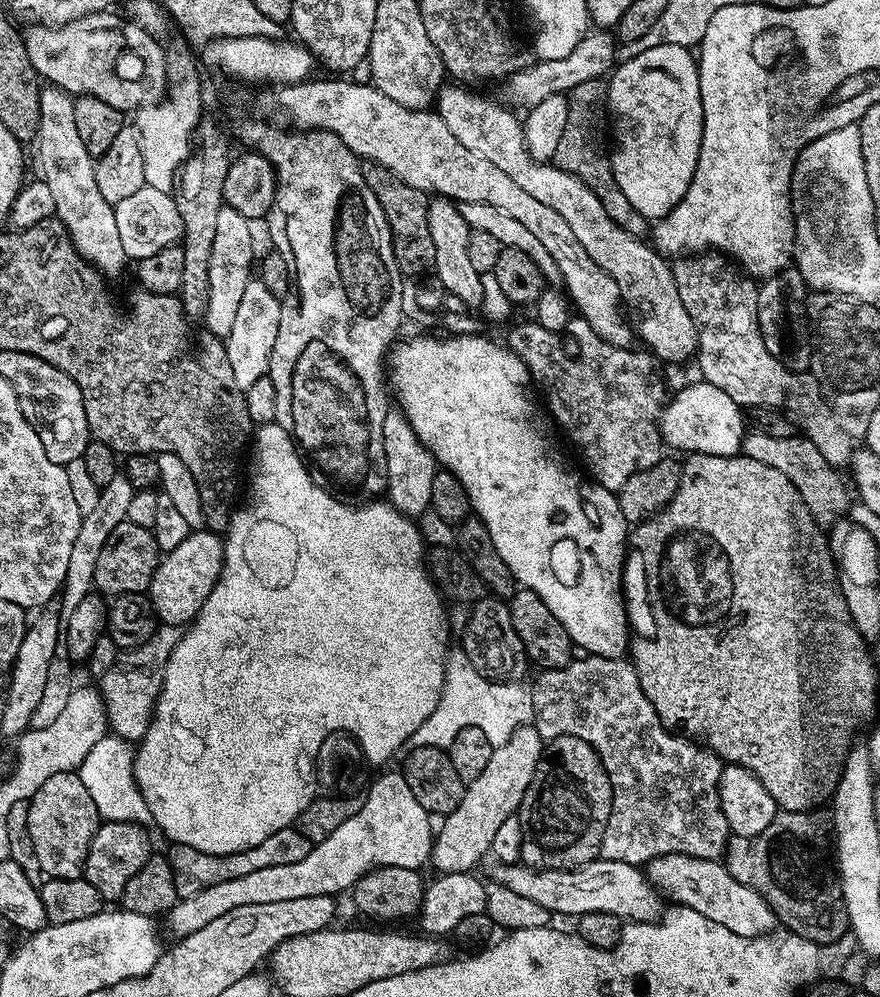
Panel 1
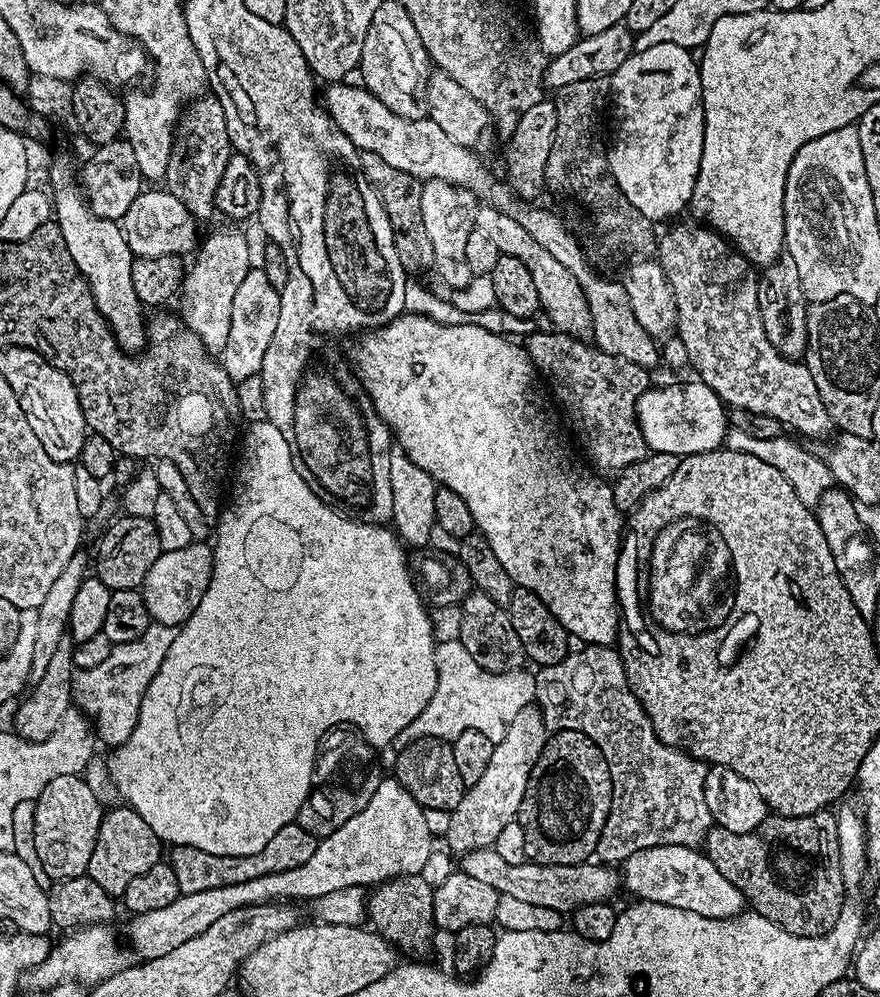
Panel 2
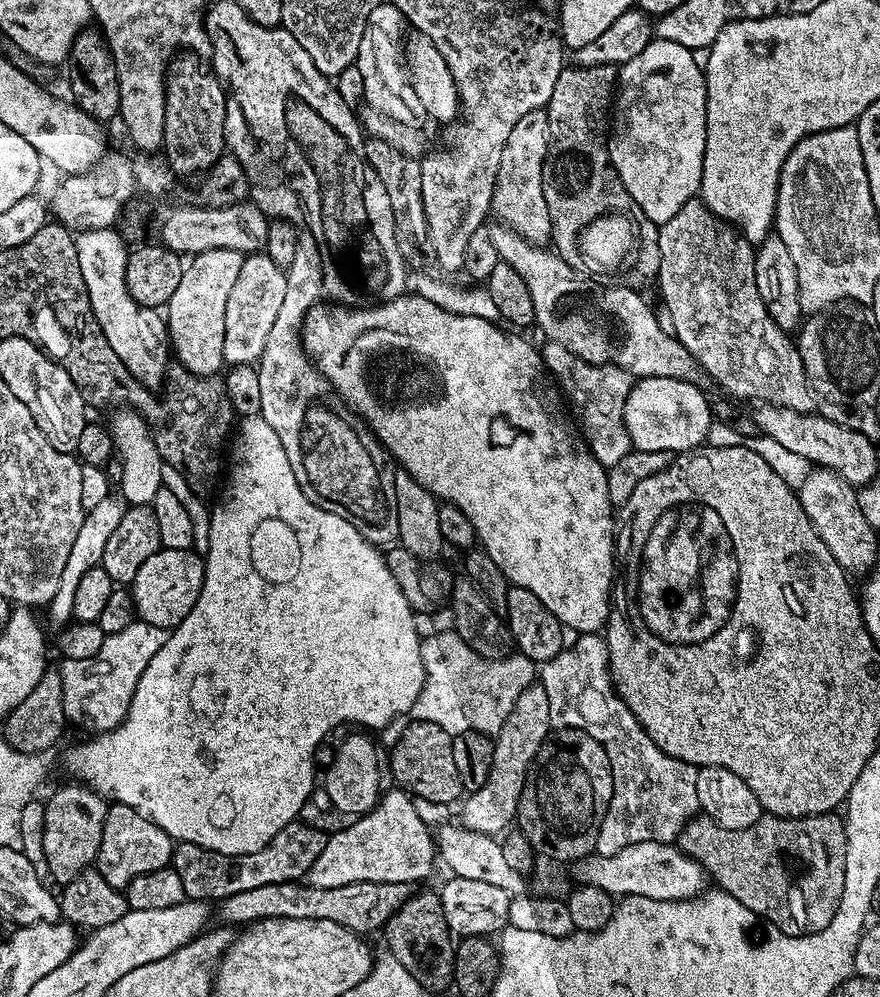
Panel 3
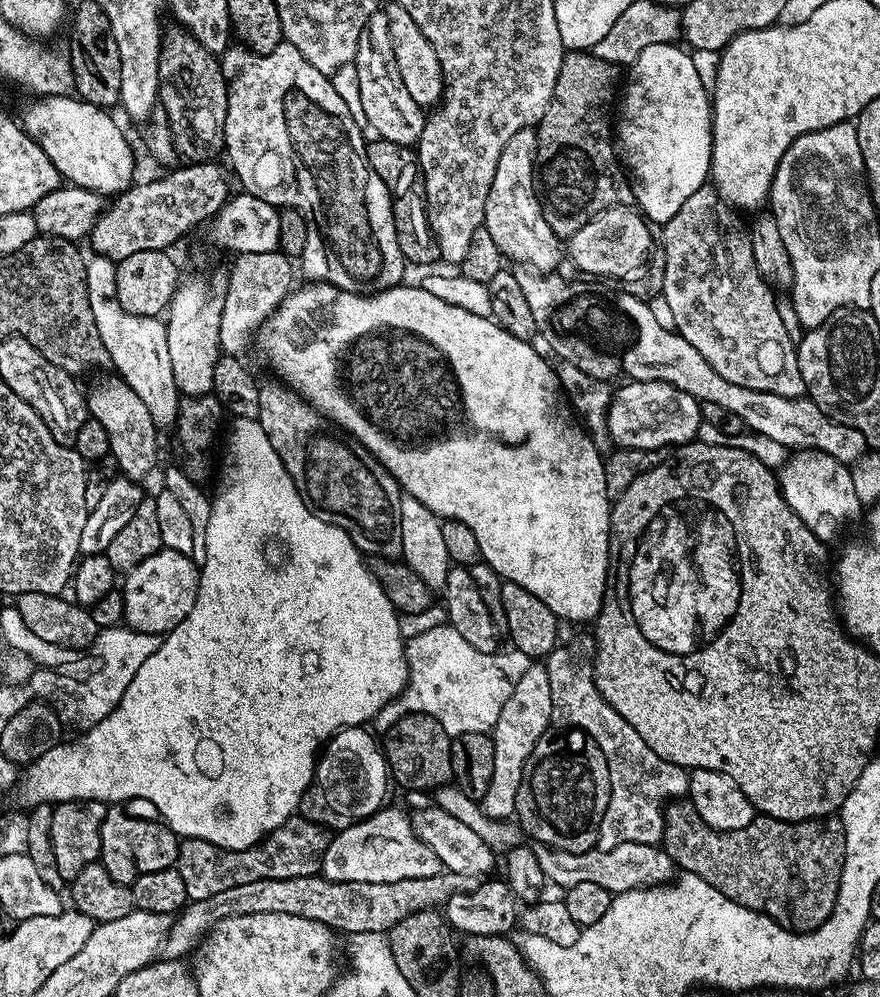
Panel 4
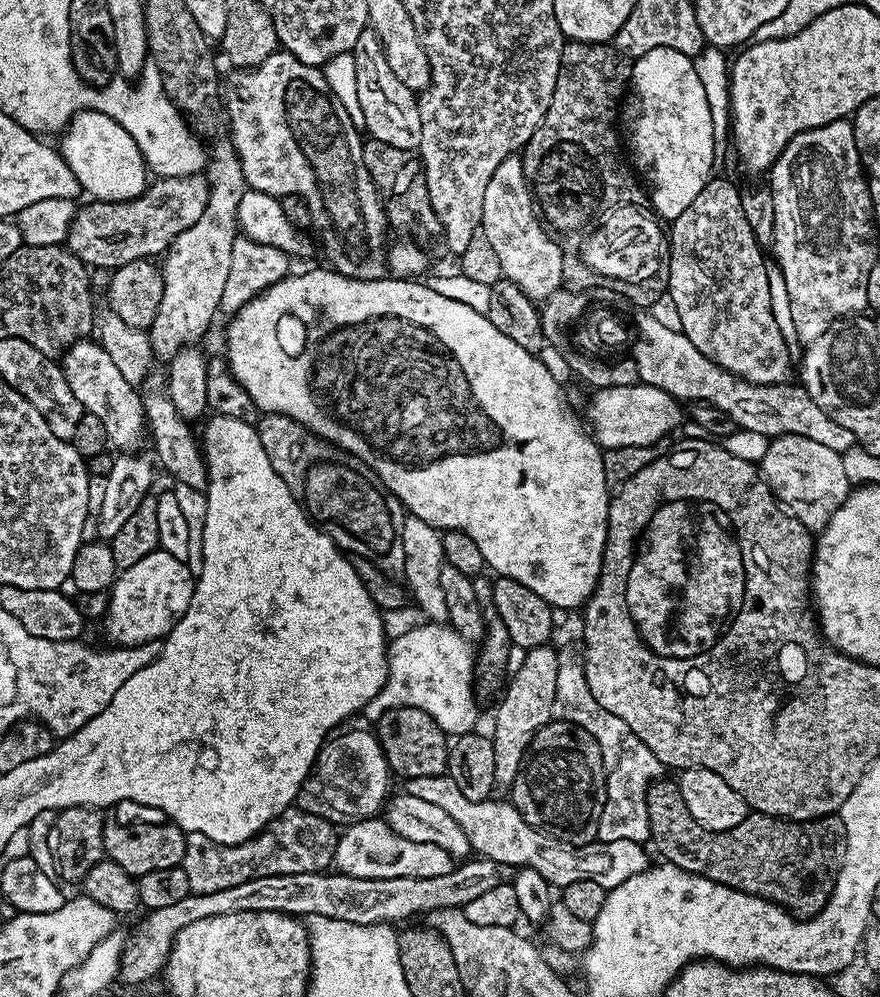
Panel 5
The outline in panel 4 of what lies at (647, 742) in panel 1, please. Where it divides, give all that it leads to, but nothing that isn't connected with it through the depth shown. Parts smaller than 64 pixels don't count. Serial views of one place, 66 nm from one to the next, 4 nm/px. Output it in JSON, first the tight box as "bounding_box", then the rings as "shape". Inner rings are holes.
{"bounding_box":[546,636,689,852],"shape":[[[576,636],[561,643],[546,657],[550,674],[550,702],[552,719],[569,728],[581,728],[602,750],[610,770],[610,802],[598,830],[597,845],[605,852],[622,846],[622,842],[659,845],[664,838],[664,813],[669,802],[687,797],[689,769],[674,762],[666,762],[602,698],[596,685],[593,664],[596,662],[596,637]]]}

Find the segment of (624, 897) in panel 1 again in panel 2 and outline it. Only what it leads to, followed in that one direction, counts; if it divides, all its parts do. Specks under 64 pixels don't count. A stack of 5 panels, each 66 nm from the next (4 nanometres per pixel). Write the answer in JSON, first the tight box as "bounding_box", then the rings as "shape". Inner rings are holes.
{"bounding_box":[462,847,622,914],"shape":[[[495,847],[465,852],[462,860],[464,860],[462,870],[470,874],[470,878],[481,881],[486,886],[494,886],[494,890],[501,896],[519,898],[522,902],[531,902],[533,906],[550,906],[550,910],[558,910],[561,914],[571,913],[573,908],[590,902],[611,901],[616,887],[619,889],[622,884],[617,869],[603,862],[515,864],[506,862],[506,858],[496,853]]]}

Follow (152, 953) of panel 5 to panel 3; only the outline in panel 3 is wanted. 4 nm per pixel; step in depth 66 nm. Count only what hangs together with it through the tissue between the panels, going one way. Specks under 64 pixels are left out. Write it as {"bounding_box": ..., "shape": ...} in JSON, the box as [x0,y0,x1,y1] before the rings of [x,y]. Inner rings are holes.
{"bounding_box":[218,882,410,934],"shape":[[[293,882],[291,884],[267,884],[266,886],[257,886],[255,890],[242,890],[242,894],[230,894],[230,898],[219,901],[218,908],[220,908],[220,916],[225,925],[228,926],[247,926],[254,924],[258,920],[269,920],[270,918],[326,918],[326,922],[338,922],[338,926],[346,926],[352,932],[357,934],[368,934],[364,932],[379,933],[387,924],[389,918],[397,912],[403,904],[410,898],[410,888],[406,884],[375,884],[374,882],[350,882],[350,886],[334,886],[333,888],[319,888],[307,882]]]}

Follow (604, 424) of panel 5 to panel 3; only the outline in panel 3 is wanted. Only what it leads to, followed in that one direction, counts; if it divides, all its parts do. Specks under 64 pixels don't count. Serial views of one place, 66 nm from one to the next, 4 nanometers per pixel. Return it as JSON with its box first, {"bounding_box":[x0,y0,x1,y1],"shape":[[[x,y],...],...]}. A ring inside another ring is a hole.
{"bounding_box":[624,376,714,454],"shape":[[[649,376],[637,379],[630,390],[630,398],[626,398],[626,410],[624,421],[626,430],[632,439],[632,447],[635,451],[646,450],[670,450],[674,454],[683,454],[701,447],[708,436],[708,431],[714,425],[712,405],[709,397],[704,397],[699,383],[691,380],[679,380],[678,378],[650,378]]]}

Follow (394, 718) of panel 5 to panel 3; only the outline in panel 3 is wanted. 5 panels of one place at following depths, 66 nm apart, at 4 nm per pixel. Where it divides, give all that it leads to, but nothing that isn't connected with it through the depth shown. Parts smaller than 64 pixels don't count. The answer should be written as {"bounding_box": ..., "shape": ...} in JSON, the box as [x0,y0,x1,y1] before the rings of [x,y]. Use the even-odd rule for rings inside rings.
{"bounding_box":[390,722,465,804],"shape":[[[434,722],[408,723],[390,752],[390,772],[407,795],[432,804],[457,803],[465,793],[454,759],[454,738]]]}

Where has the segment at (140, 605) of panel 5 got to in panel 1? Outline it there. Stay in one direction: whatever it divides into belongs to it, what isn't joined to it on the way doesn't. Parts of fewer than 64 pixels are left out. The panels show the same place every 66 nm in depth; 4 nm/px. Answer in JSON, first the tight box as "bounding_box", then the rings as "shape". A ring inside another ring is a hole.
{"bounding_box":[146,530,224,626],"shape":[[[207,530],[189,531],[182,546],[163,553],[146,593],[152,601],[157,621],[164,626],[191,624],[202,610],[206,598],[210,598],[210,590],[214,590],[223,565],[224,541],[217,533]]]}

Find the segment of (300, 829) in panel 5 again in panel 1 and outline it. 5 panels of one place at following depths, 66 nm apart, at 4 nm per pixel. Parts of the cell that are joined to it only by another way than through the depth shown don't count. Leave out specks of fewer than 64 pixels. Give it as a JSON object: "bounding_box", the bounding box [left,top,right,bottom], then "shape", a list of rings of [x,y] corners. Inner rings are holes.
{"bounding_box":[166,827,313,897],"shape":[[[299,827],[283,828],[266,842],[258,842],[250,850],[242,850],[234,854],[202,854],[202,850],[194,850],[194,846],[172,844],[166,855],[170,862],[170,870],[174,870],[174,886],[177,897],[198,894],[198,890],[206,890],[209,886],[218,886],[222,882],[230,882],[233,878],[242,878],[242,874],[250,874],[254,870],[262,870],[266,866],[290,866],[290,862],[302,862],[306,854],[310,854],[313,841],[300,831]]]}

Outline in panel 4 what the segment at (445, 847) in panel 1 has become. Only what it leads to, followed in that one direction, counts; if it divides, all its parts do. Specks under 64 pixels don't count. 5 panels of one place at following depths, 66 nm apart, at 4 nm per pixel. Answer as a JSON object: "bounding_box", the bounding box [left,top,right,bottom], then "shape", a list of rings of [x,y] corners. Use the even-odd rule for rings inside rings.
{"bounding_box":[482,663,552,820],"shape":[[[529,663],[526,674],[522,674],[518,686],[514,686],[514,694],[510,694],[506,706],[502,706],[502,714],[498,714],[498,722],[490,733],[494,742],[494,778],[490,778],[490,786],[482,798],[487,816],[494,820],[508,820],[515,813],[516,795],[518,786],[522,786],[526,762],[534,746],[538,746],[538,738],[549,731],[552,723],[550,674],[543,663]]]}

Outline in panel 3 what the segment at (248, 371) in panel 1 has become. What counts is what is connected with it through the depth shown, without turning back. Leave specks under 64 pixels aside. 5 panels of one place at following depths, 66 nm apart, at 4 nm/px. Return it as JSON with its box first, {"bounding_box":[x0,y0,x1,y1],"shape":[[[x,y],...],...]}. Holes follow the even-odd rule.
{"bounding_box":[222,254,286,365],"shape":[[[265,254],[245,255],[242,271],[226,302],[226,342],[222,345],[225,365],[255,365],[259,361],[266,338],[270,338],[270,330],[274,327],[274,318],[278,318],[278,310],[282,310],[286,286],[285,269],[275,265],[271,258]]]}

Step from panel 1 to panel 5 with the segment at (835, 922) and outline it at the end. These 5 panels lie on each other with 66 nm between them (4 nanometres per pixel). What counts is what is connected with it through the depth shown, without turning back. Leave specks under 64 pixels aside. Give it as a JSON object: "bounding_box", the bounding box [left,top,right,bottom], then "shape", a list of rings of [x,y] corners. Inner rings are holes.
{"bounding_box":[646,778,848,918],"shape":[[[661,778],[649,786],[646,794],[646,814],[650,818],[650,844],[653,844],[664,855],[663,859],[667,863],[678,866],[684,872],[689,872],[705,880],[713,880],[719,887],[733,888],[738,892],[746,893],[748,896],[761,896],[764,900],[770,900],[773,904],[783,906],[797,918],[811,918],[818,915],[826,907],[828,899],[832,897],[832,891],[836,885],[836,879],[846,854],[846,842],[848,841],[846,838],[846,826],[839,814],[819,816],[817,820],[785,820],[779,816],[768,816],[764,812],[752,812],[745,820],[738,822],[738,826],[734,826],[725,832],[715,832],[714,830],[706,830],[702,826],[698,826],[698,822],[694,822],[694,818],[690,818],[690,810],[686,810],[686,802],[682,802],[679,783],[672,781],[671,784],[668,778]]]}

